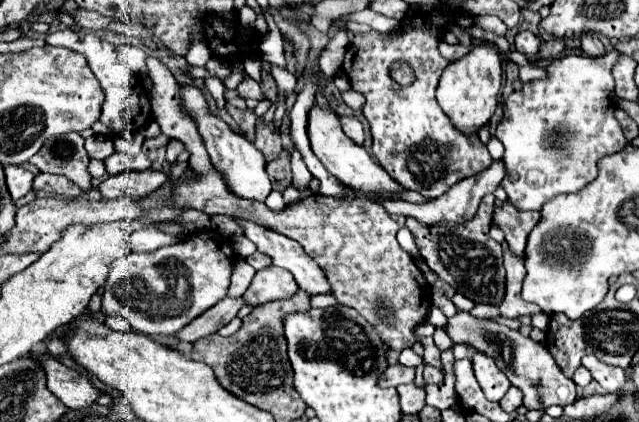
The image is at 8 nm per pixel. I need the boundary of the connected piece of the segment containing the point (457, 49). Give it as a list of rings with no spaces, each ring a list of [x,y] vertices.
[[[440,40],[440,47],[438,49],[440,49],[440,55],[444,59],[448,59],[448,61],[458,59],[458,57],[462,57],[462,55],[468,53],[468,47],[464,47],[464,45],[450,45],[450,43],[446,43],[443,40]]]

